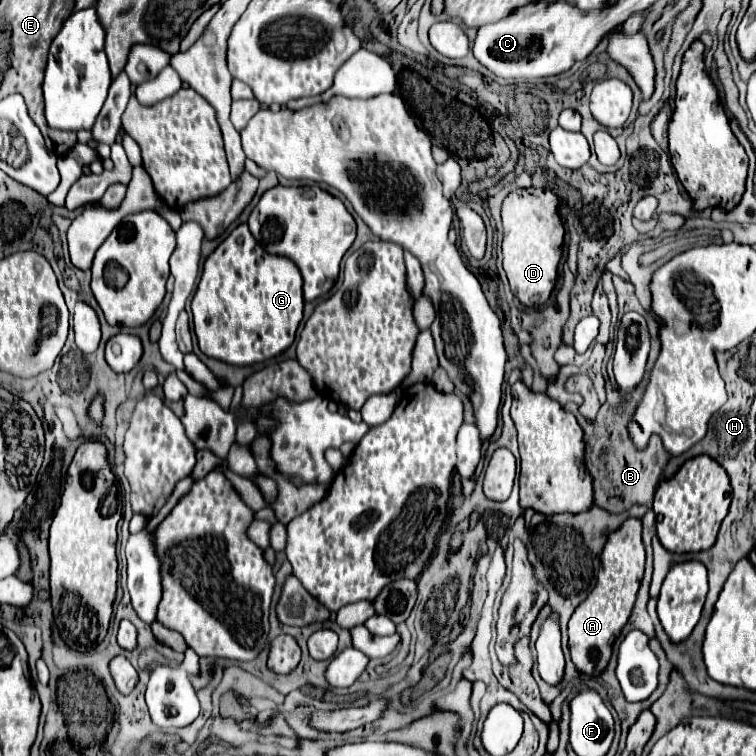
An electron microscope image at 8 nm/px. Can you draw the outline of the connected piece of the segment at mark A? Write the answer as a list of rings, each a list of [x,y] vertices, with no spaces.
[[[626,519],[604,545],[602,551],[602,569],[596,581],[596,587],[588,593],[588,597],[576,607],[574,615],[568,623],[568,649],[578,671],[588,675],[600,675],[612,657],[612,643],[620,635],[626,625],[634,601],[636,591],[640,587],[640,579],[644,575],[644,543],[642,543],[642,525],[640,519]]]

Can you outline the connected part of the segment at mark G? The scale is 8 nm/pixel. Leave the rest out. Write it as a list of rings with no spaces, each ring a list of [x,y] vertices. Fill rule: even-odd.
[[[238,225],[204,263],[200,283],[192,299],[194,333],[204,355],[230,365],[254,365],[280,355],[292,345],[302,321],[302,307],[302,275],[298,267],[286,257],[268,255],[254,241],[248,225]]]

